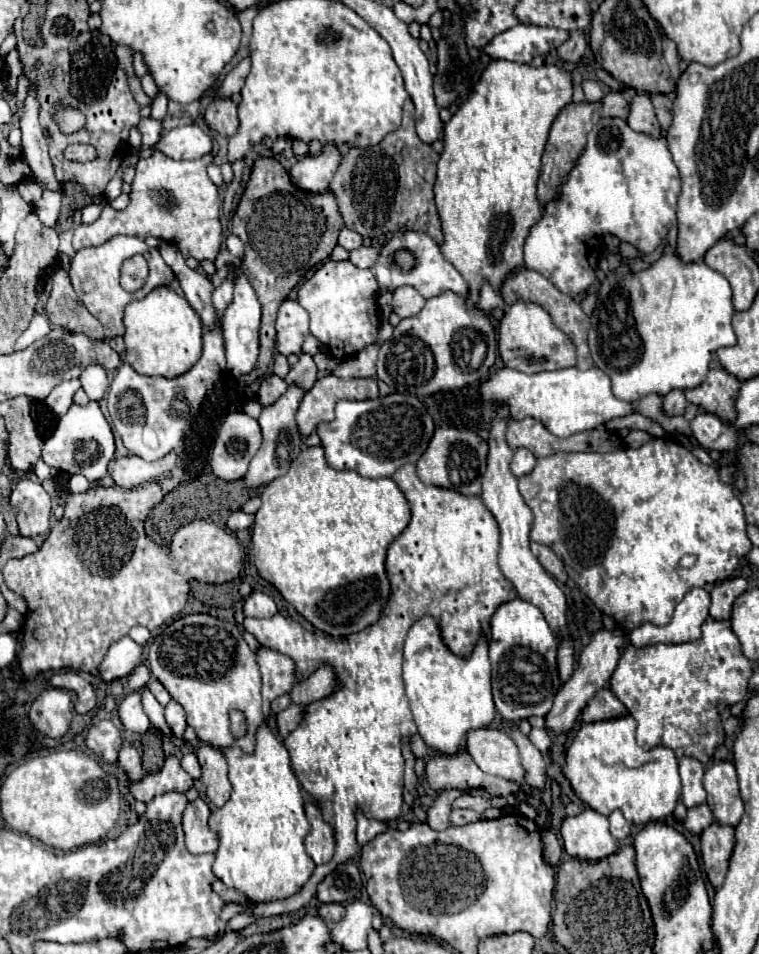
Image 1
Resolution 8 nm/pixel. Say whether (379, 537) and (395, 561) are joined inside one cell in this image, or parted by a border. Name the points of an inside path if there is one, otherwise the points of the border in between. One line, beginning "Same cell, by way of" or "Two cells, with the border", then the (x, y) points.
Two cells, with the border (381, 614), (390, 597), (390, 583), (385, 571), (387, 549), (391, 541), (405, 530), (405, 527), (407, 527), (411, 520), (409, 502), (399, 487)

